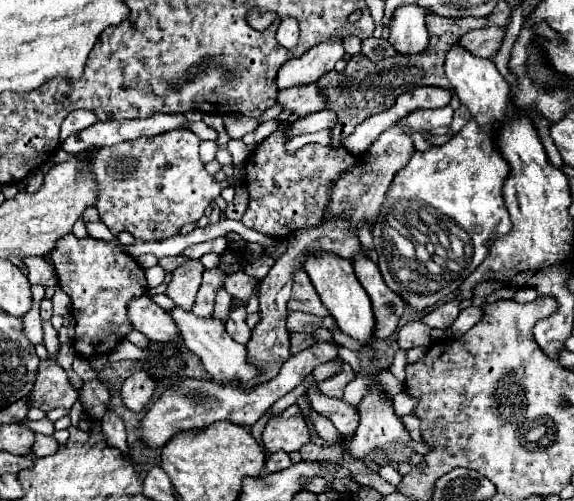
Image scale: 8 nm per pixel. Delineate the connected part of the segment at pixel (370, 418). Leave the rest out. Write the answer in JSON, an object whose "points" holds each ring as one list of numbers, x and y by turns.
{"points":[[371,358,371,366,373,366,373,372,371,372,371,378,373,378,373,384,369,388,369,394,365,394,361,398,361,402,357,404,357,414,359,414,359,426,355,430,355,434,351,436,339,436,339,446,343,448,345,454,349,454,351,458,355,460,361,460,365,462,369,468,375,468,379,470,381,466,387,466,387,464,399,464,399,462,407,462,417,454,413,448,411,448,411,432,405,428,401,416,395,414,395,408,393,408,393,398,383,390,383,386,379,384,377,380,377,374,381,372,377,368,379,360,377,358]]}

